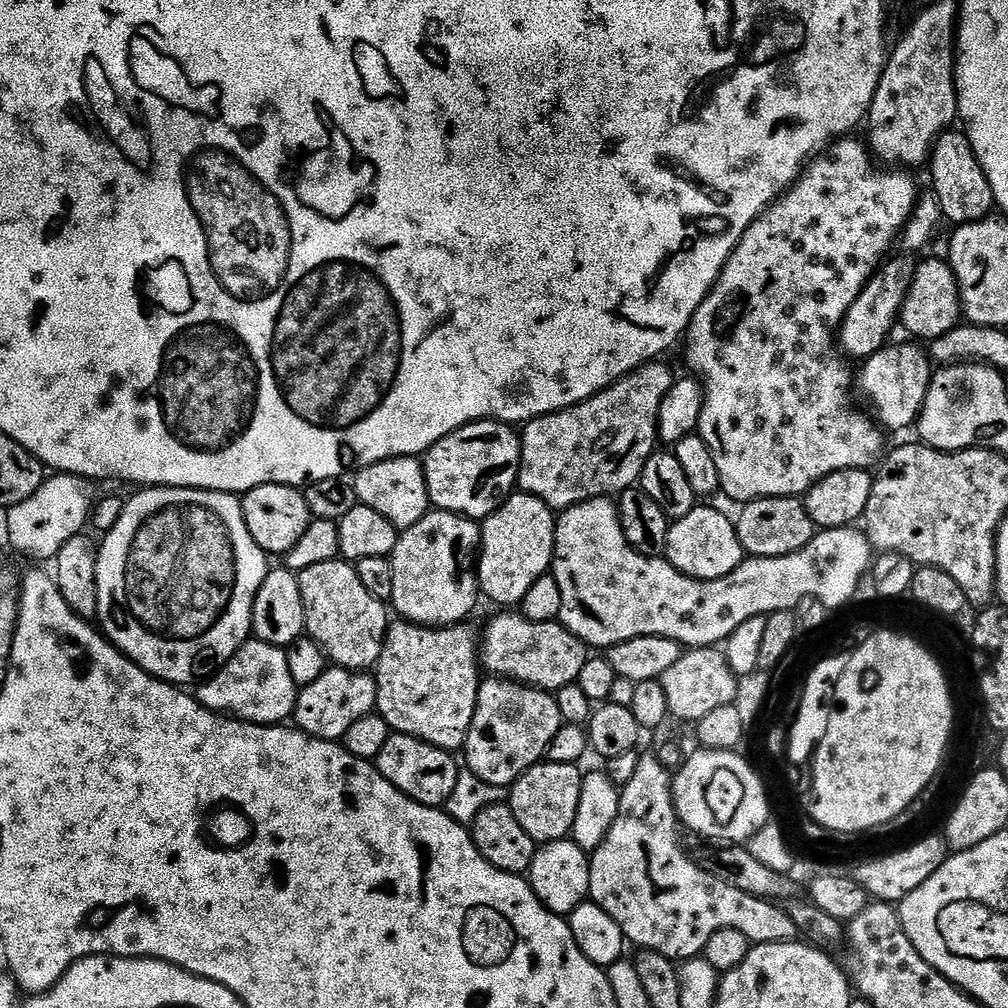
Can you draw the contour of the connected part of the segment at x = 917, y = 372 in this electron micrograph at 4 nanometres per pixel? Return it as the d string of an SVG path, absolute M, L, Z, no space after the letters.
M908 342L912 344L895 344L889 343L887 346L878 349L873 356L867 357L864 364L864 392L872 399L872 404L876 407L877 421L887 430L904 430L917 423L920 411L926 398L926 390L932 381L934 371L933 361L929 353L924 352L919 343Z

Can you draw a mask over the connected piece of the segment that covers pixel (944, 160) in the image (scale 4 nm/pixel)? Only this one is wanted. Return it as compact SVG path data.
M949 130L937 136L936 143L933 144L930 153L930 165L932 164L932 188L940 210L945 221L952 223L952 226L969 224L975 220L986 220L993 215L996 199L990 190L990 182L970 146L967 135L963 131Z

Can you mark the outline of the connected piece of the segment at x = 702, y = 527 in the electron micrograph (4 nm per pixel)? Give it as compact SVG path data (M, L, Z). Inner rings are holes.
M698 506L686 514L686 518L671 521L666 546L666 559L684 576L695 580L717 580L730 574L744 559L746 553L742 542L738 542L736 525L731 515L716 508Z

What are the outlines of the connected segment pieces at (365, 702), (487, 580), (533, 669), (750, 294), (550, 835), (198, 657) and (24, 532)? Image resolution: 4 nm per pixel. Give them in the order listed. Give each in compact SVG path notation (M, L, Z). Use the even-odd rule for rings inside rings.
M325 667L314 682L303 685L296 693L295 727L317 740L343 741L344 735L364 716L376 712L376 682L367 671Z
M523 490L513 491L504 503L499 504L492 513L484 517L480 530L478 549L478 588L500 606L516 606L526 598L526 590L538 582L538 578L549 575L554 554L556 537L556 516L548 509L549 501Z
M504 610L501 616L496 616L488 624L488 629L482 632L482 643L478 648L478 656L483 667L488 668L493 677L511 678L525 686L539 688L550 693L557 693L562 686L576 683L576 672L586 652L570 629L559 622L539 624L525 620L523 615L511 616L511 611ZM555 648L560 652L568 652L568 656L556 656ZM580 656L580 657L579 657ZM488 667L488 668L487 668ZM548 668L572 668L570 672L548 672Z
M852 138L837 139L831 145L832 153L825 160L813 159L797 176L795 184L779 199L769 204L761 212L760 217L744 231L744 237L738 242L736 249L729 254L726 266L720 271L720 277L708 292L708 297L704 299L702 306L698 306L694 318L688 324L686 331L688 349L684 352L684 360L692 371L689 373L695 374L704 383L704 405L700 411L698 435L704 439L706 446L710 446L710 454L714 454L716 477L720 479L723 495L728 495L732 500L747 502L771 496L800 498L813 484L817 484L819 480L838 470L871 469L873 467L871 464L876 459L879 461L885 451L885 433L881 425L871 415L863 416L848 405L848 391L852 388L852 372L844 365L845 357L838 351L838 329L844 323L844 315L850 310L850 306L858 298L864 285L881 267L880 259L887 254L888 247L892 243L894 245L897 243L905 224L910 220L917 206L918 191L916 192L916 184L908 177L911 175L907 171L879 172L872 165L873 157L869 149L863 143L860 145L858 141L848 139Z
M536 764L526 774L511 785L512 813L518 818L522 830L530 834L530 838L541 845L552 840L563 840L571 837L574 818L578 814L578 798L580 797L581 769L574 764Z
M148 486L137 496L127 498L121 510L121 517L115 522L98 544L96 558L96 581L98 582L98 628L118 651L131 658L144 672L155 676L157 680L164 680L168 684L188 686L192 679L203 682L212 673L243 646L252 636L252 607L254 598L270 570L269 557L254 542L250 530L244 521L243 503L231 492L205 492L203 488L169 488L167 486Z
M52 474L44 483L26 498L26 502L18 502L7 509L11 547L25 552L28 556L37 556L40 560L51 561L60 553L62 546L70 542L70 538L81 535L89 523L93 513L94 501L101 495L101 485L82 476Z

